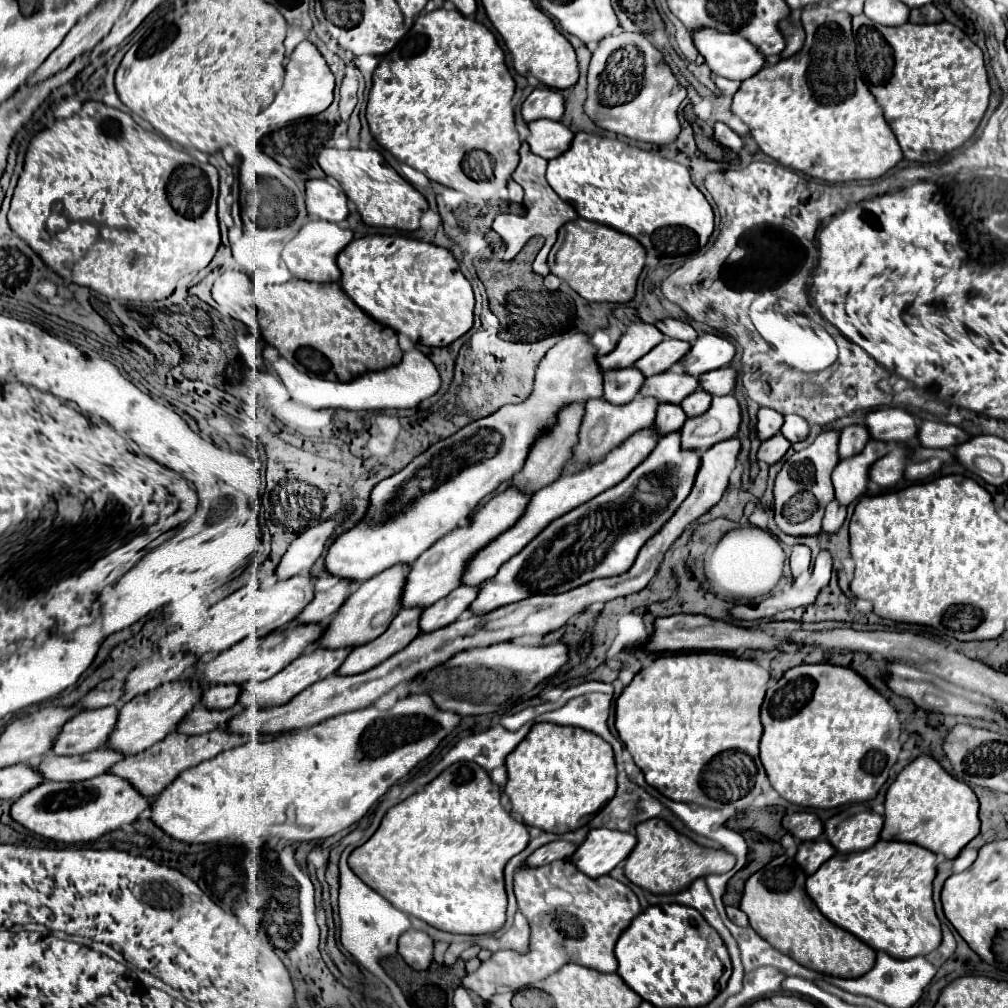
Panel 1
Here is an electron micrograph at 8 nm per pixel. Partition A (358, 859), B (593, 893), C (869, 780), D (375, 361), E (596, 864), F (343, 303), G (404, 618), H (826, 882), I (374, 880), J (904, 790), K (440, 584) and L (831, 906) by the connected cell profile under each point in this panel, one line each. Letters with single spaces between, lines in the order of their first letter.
A I
B
C
D F
E
G
H L
J
K

